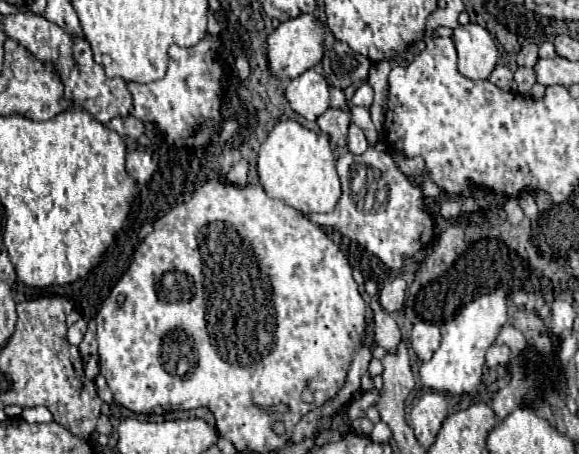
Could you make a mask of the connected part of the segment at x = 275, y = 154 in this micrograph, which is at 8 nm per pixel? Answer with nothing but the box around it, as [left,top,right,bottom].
[258,120,340,214]

